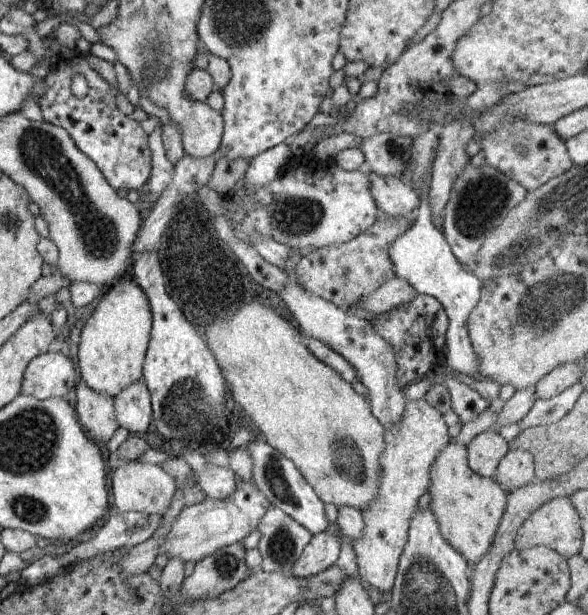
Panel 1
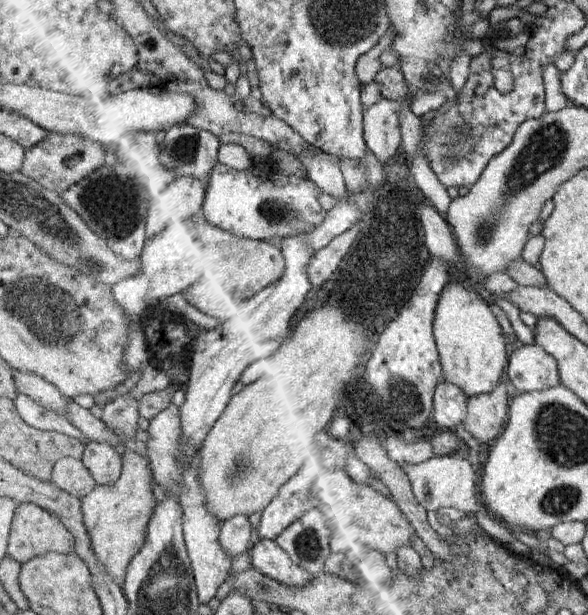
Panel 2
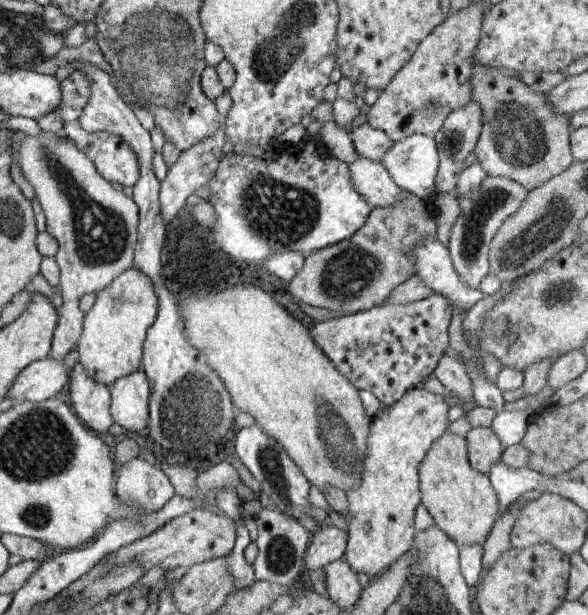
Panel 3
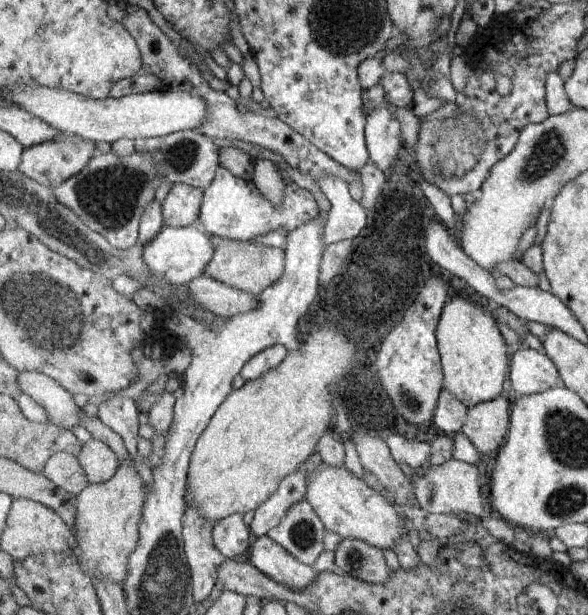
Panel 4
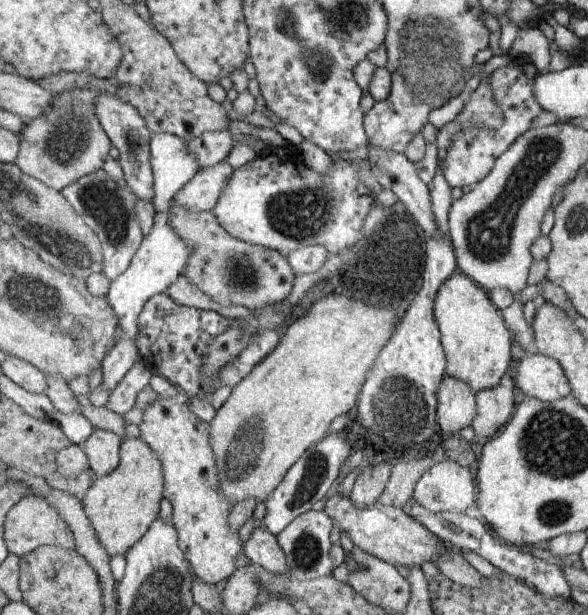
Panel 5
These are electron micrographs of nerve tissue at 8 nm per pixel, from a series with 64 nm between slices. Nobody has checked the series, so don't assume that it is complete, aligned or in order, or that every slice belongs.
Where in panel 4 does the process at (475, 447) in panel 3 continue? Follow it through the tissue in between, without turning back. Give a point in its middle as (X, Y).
(100, 463)

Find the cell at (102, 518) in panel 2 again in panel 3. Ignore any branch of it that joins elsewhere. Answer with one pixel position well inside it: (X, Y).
(460, 502)

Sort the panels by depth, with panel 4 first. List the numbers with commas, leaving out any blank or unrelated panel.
4, 2, 1, 5, 3

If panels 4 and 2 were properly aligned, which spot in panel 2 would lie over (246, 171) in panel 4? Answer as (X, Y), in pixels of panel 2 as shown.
(243, 166)

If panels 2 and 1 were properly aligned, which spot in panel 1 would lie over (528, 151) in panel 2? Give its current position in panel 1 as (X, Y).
(56, 156)

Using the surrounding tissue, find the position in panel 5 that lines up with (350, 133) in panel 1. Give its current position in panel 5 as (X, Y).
(237, 133)

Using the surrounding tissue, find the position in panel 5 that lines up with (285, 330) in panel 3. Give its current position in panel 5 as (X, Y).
(302, 330)

